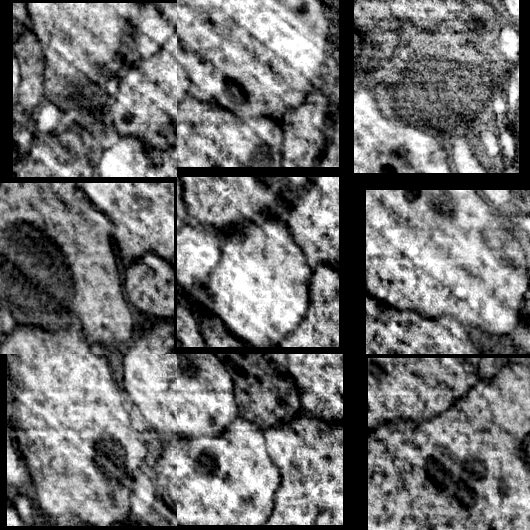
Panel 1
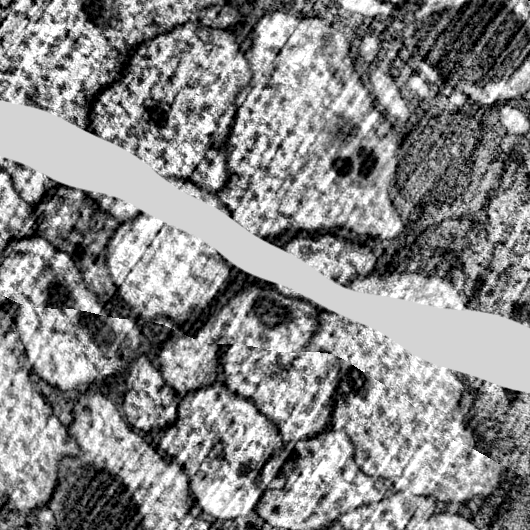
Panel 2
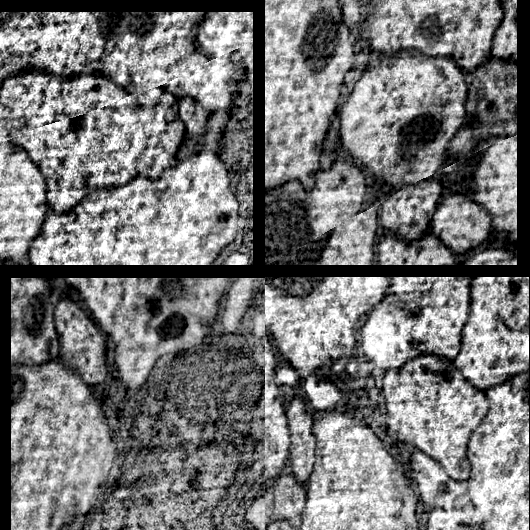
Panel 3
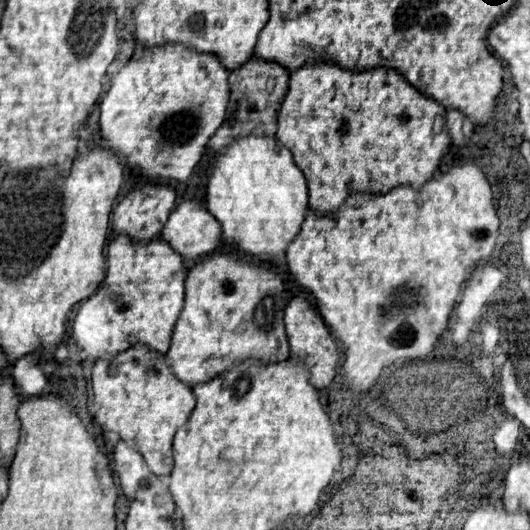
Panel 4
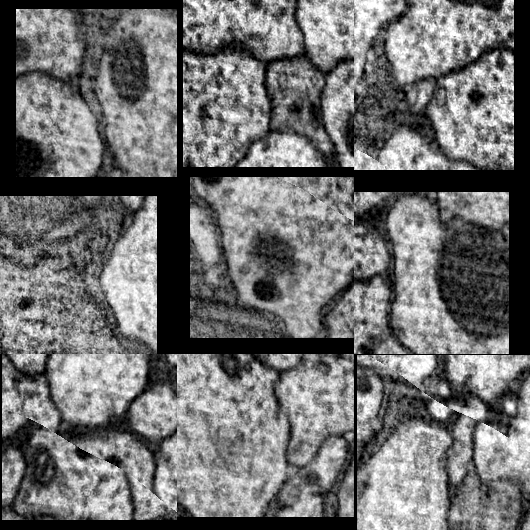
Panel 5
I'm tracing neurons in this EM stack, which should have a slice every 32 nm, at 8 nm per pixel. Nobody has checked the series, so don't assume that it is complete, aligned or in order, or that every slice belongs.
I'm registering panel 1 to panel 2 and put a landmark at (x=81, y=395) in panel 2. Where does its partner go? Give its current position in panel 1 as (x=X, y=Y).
(x=120, y=349)

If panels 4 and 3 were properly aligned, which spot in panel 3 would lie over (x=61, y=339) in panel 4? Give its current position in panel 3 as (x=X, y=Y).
(x=351, y=349)

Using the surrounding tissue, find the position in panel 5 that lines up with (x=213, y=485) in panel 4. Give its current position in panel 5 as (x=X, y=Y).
(x=243, y=468)

